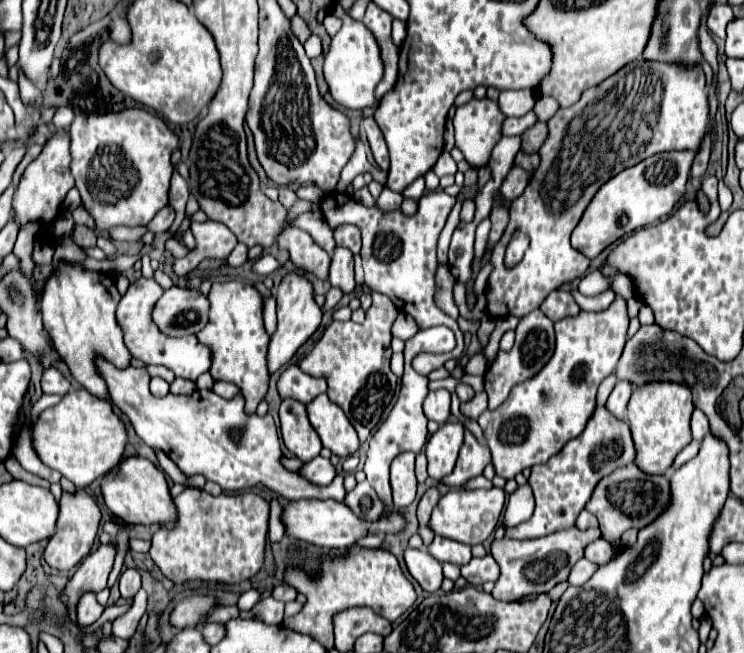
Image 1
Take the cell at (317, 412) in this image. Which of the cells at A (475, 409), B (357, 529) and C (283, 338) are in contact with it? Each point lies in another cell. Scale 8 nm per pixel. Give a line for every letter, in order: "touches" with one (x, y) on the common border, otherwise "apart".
A: apart
B: apart
C: apart

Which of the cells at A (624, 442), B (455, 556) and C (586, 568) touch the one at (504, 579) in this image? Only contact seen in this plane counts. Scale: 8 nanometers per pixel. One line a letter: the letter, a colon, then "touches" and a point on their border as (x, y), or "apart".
A: touches (539, 536)
B: apart
C: touches (572, 567)

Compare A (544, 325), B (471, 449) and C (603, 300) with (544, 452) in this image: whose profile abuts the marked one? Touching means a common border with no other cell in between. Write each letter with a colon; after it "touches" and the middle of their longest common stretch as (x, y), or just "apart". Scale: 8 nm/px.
A: touches (534, 375)
B: touches (489, 451)
C: touches (601, 310)

